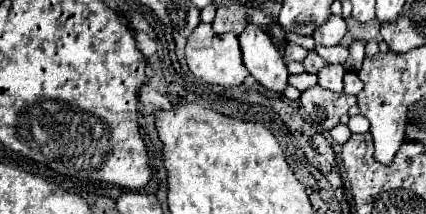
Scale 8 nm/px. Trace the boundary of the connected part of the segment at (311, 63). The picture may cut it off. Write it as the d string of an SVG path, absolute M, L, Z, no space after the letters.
M309 51L307 57L303 59L303 65L305 65L305 71L307 71L307 73L317 73L321 67L327 65L327 61L321 59L315 51Z

